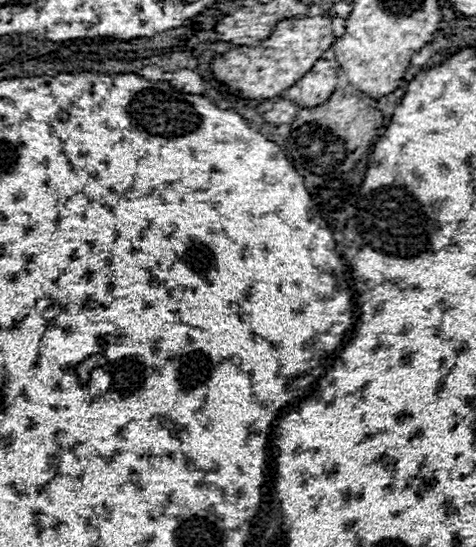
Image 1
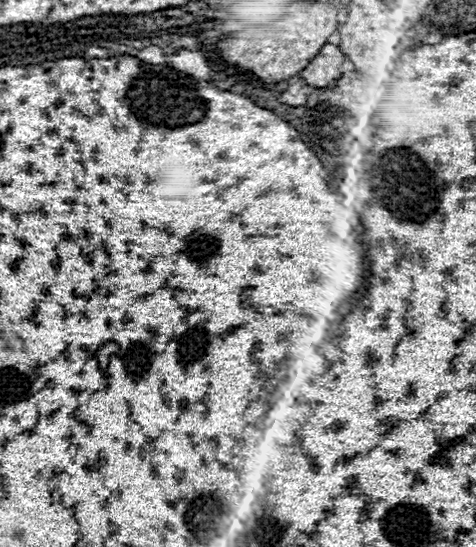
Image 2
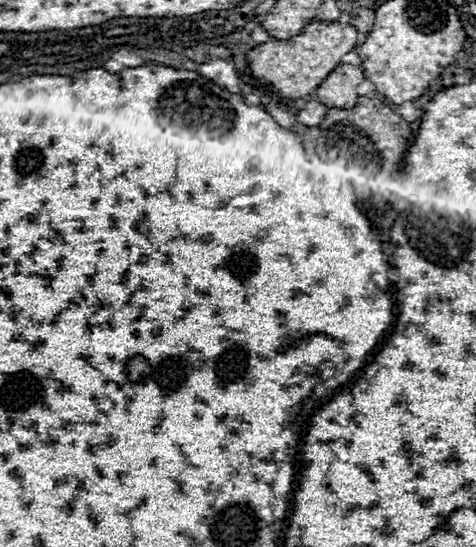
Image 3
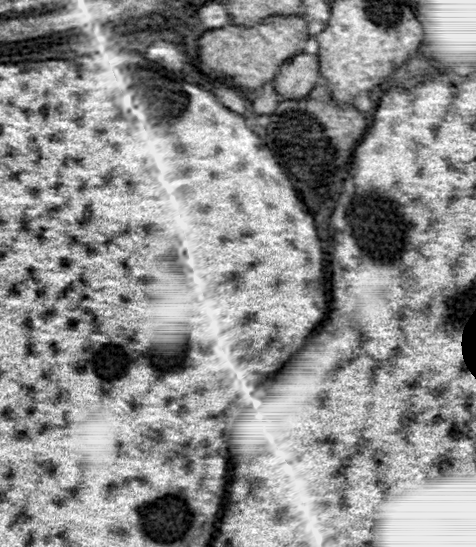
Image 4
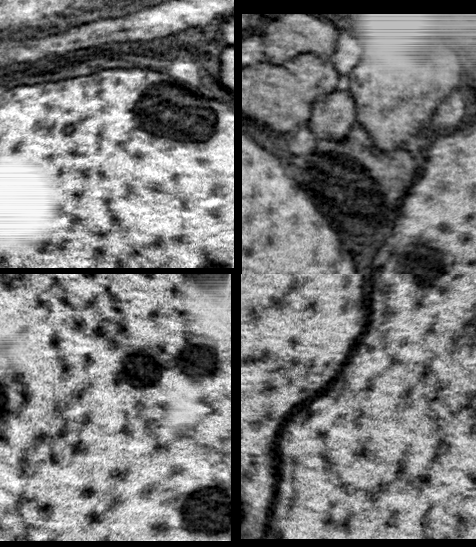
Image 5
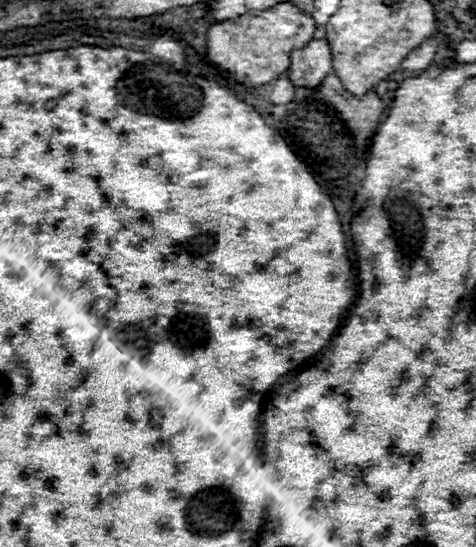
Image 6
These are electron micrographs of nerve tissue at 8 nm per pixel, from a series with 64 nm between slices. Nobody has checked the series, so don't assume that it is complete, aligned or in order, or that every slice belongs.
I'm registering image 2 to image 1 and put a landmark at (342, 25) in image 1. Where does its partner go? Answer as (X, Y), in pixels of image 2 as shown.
(345, 9)

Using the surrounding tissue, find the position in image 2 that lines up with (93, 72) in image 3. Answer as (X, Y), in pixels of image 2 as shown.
(65, 63)

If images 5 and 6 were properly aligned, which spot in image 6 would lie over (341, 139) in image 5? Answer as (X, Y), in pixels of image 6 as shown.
(316, 85)

